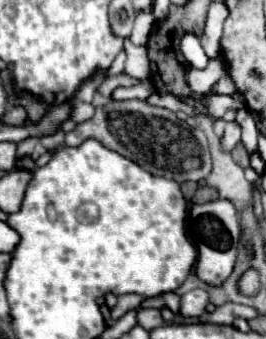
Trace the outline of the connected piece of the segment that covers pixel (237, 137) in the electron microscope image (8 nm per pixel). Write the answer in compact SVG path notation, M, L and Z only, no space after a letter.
M227 122L225 134L221 138L221 150L223 152L231 152L239 142L241 142L241 128L239 128L239 124L237 122Z

